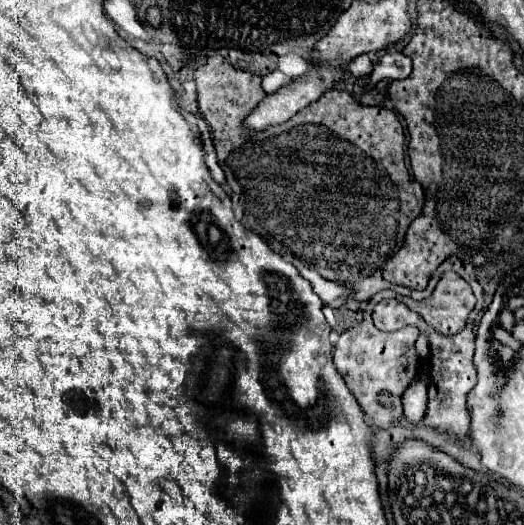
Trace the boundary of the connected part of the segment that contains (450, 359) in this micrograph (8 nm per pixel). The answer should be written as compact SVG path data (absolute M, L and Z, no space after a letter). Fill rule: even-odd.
M450 257L438 267L438 277L444 271L456 271L464 281L470 281L470 287L476 295L476 307L468 319L468 325L464 331L460 331L456 337L438 337L434 329L426 329L424 335L428 337L430 343L430 363L432 363L432 379L428 385L428 409L424 415L424 425L438 429L440 433L450 433L456 439L464 439L468 435L470 427L470 415L466 411L466 393L476 385L476 369L472 365L472 355L474 355L474 317L482 311L482 287L478 281L470 279L468 273L464 271L464 265L456 259Z

